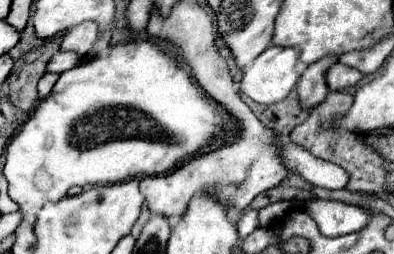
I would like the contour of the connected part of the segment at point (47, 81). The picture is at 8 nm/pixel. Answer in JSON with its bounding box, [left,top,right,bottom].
[38,73,60,97]

